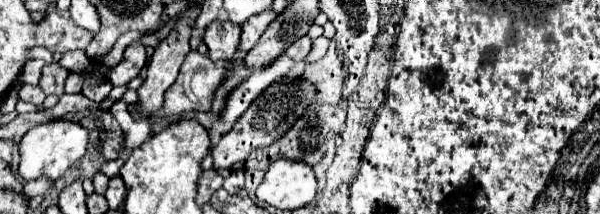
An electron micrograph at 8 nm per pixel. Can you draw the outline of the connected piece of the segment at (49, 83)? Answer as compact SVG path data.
M49 63L43 67L41 79L39 79L39 87L45 91L45 95L63 95L63 85L67 79L69 71L63 69L59 63Z

